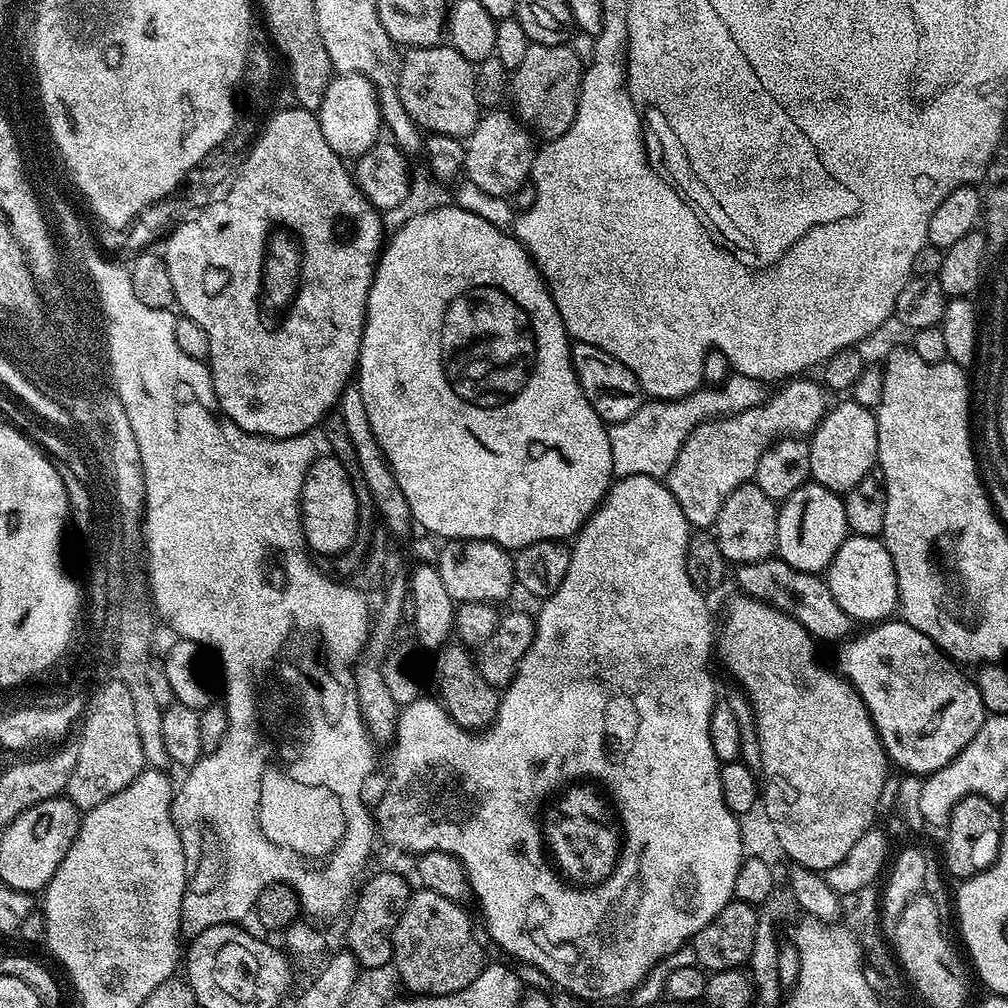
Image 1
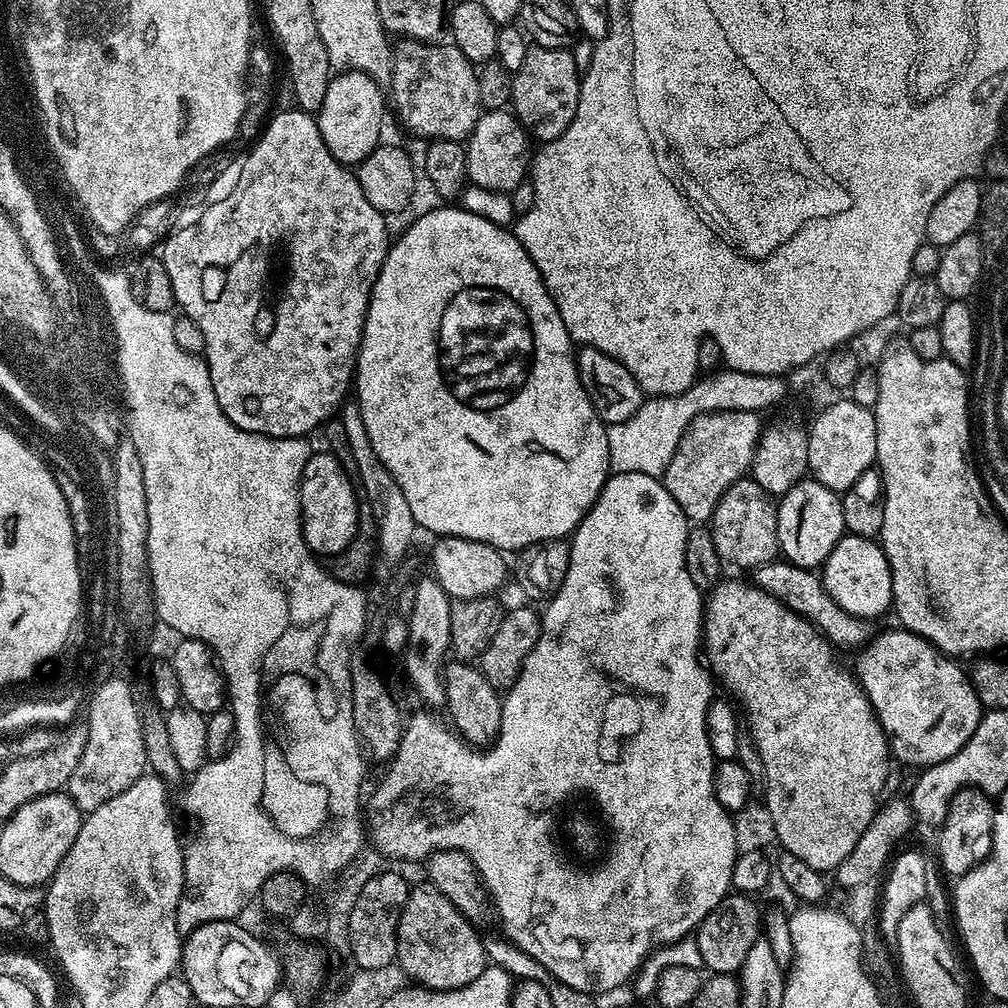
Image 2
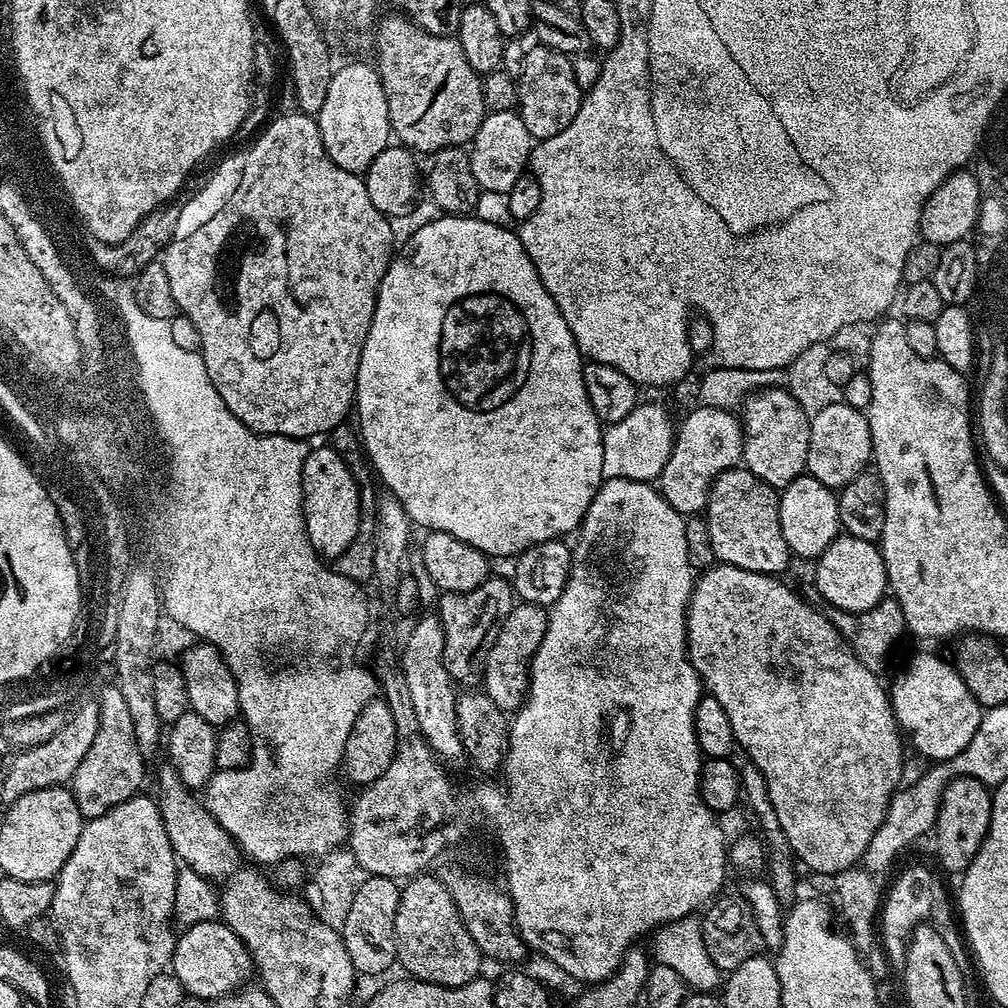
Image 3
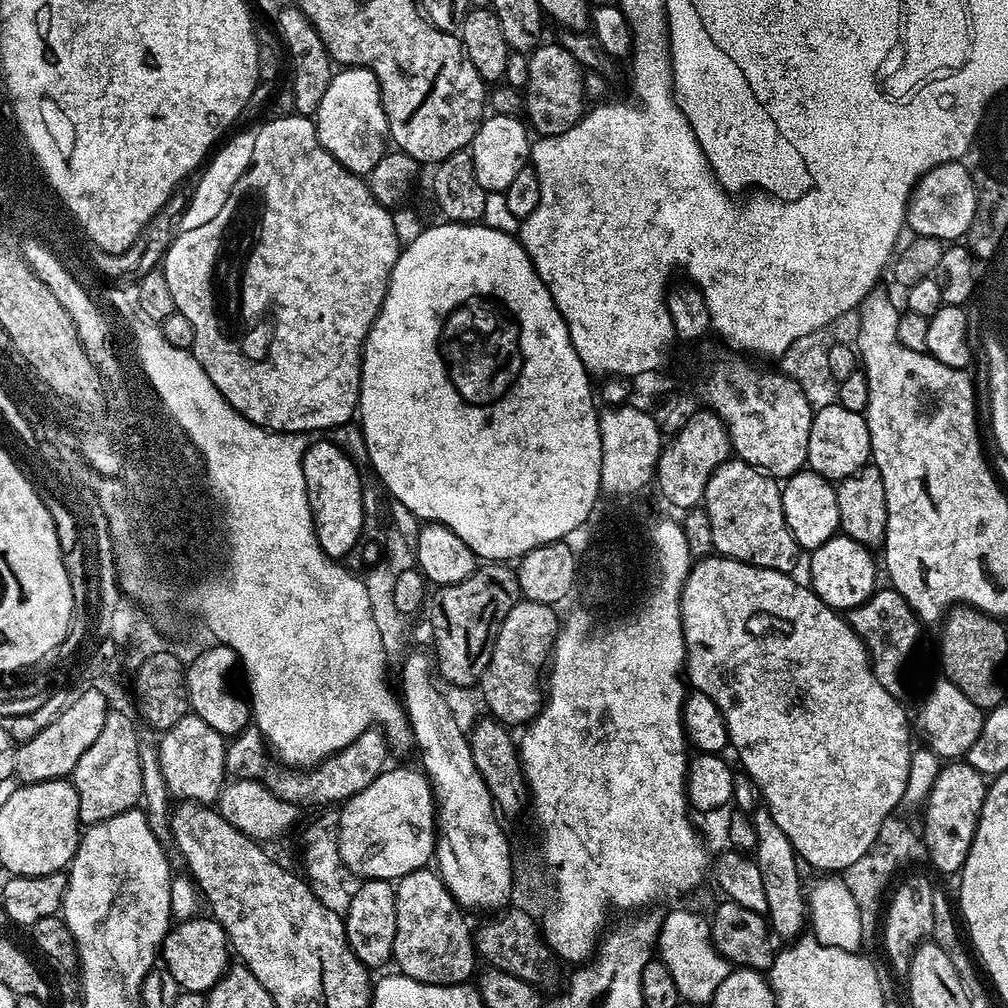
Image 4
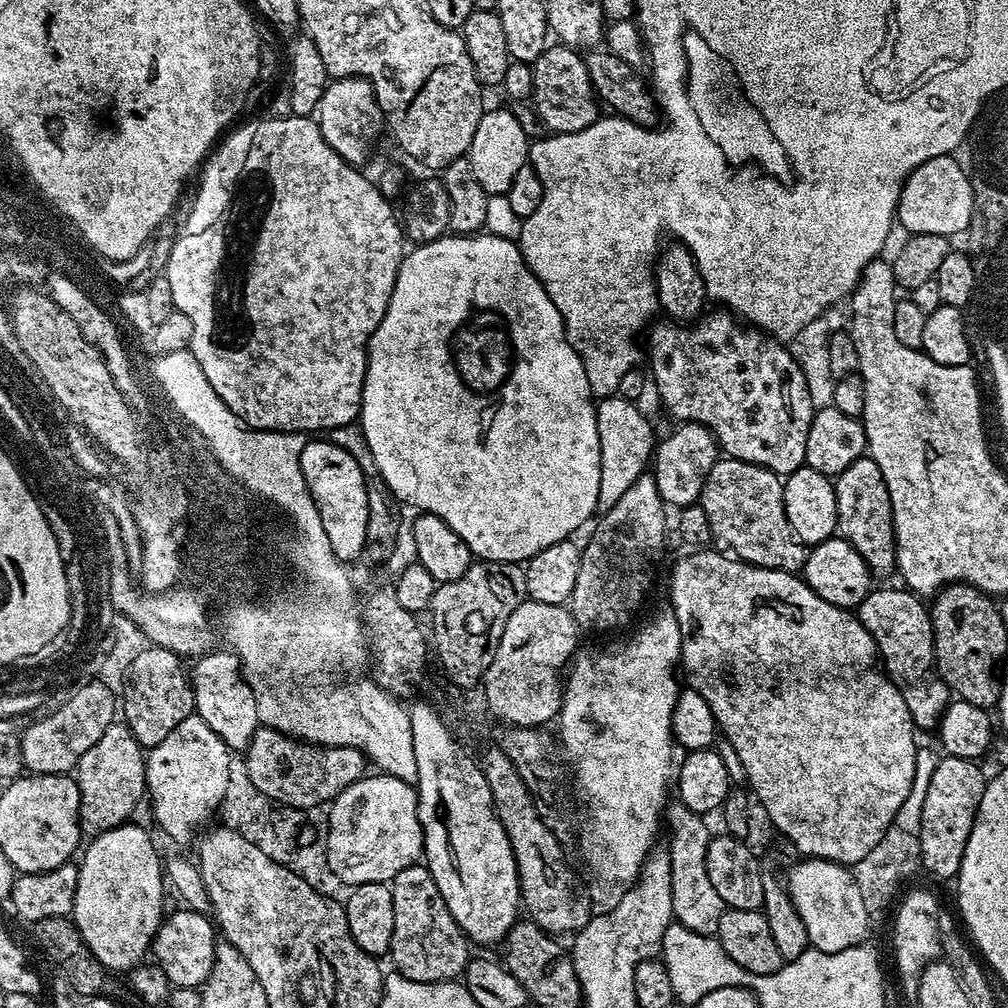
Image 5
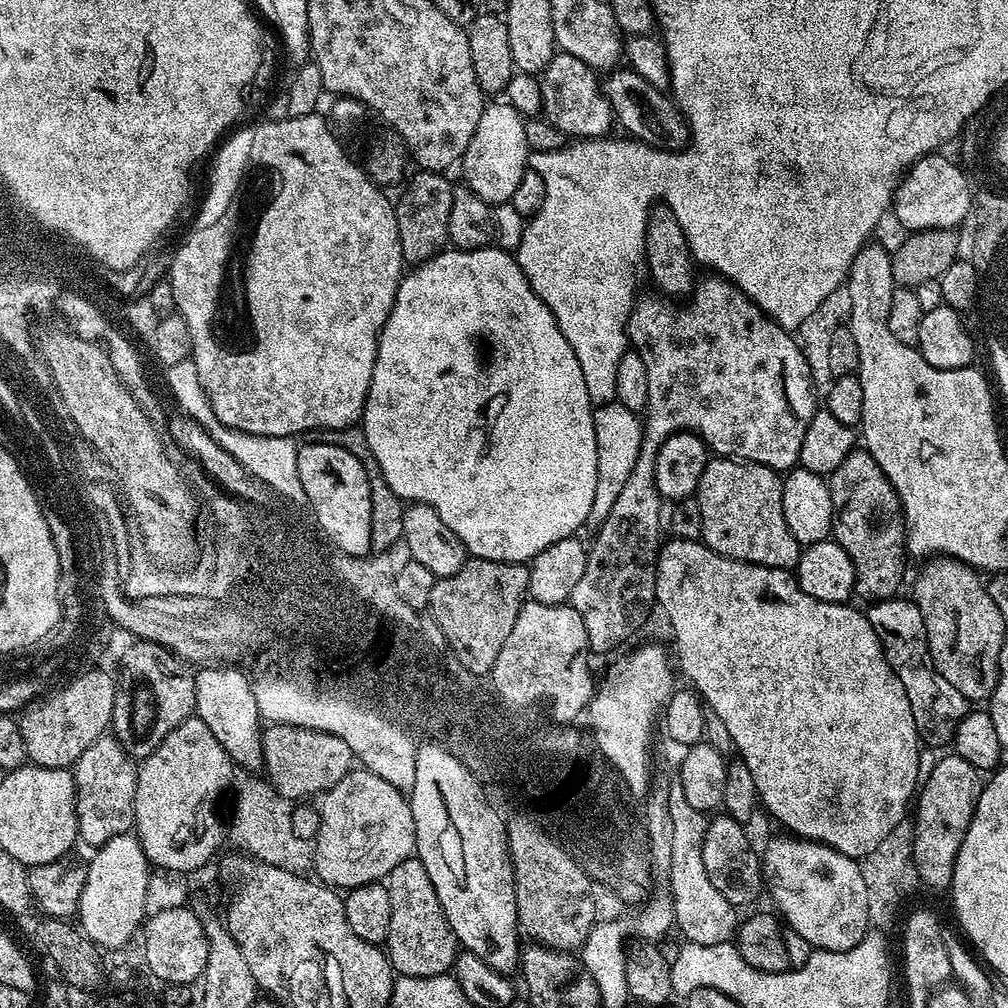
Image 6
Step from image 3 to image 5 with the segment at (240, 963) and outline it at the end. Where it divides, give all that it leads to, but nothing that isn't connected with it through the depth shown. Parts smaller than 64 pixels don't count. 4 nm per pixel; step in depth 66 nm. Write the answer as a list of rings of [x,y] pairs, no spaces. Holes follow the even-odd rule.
[[[189,910],[169,911],[160,921],[160,929],[152,939],[150,949],[154,962],[166,974],[169,985],[177,988],[200,988],[205,984],[214,965],[217,929],[207,915]]]

